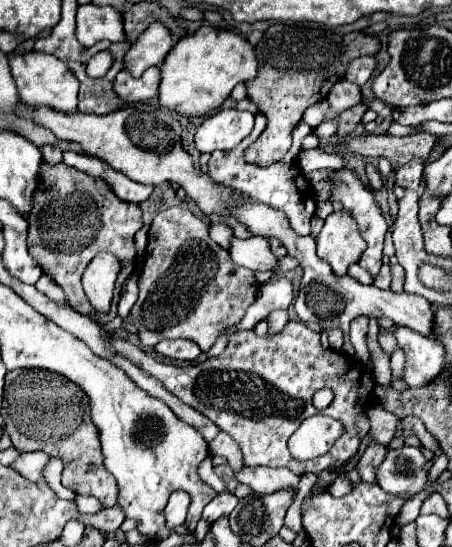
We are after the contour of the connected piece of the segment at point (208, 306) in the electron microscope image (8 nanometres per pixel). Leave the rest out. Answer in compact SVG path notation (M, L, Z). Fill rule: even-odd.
M169 207L155 215L149 227L149 243L145 253L147 257L139 277L139 299L129 315L143 347L155 347L163 339L191 339L201 351L209 351L221 335L219 331L239 323L247 307L257 297L257 281L253 271L231 263L229 253L211 241L209 221L195 217L189 207Z

